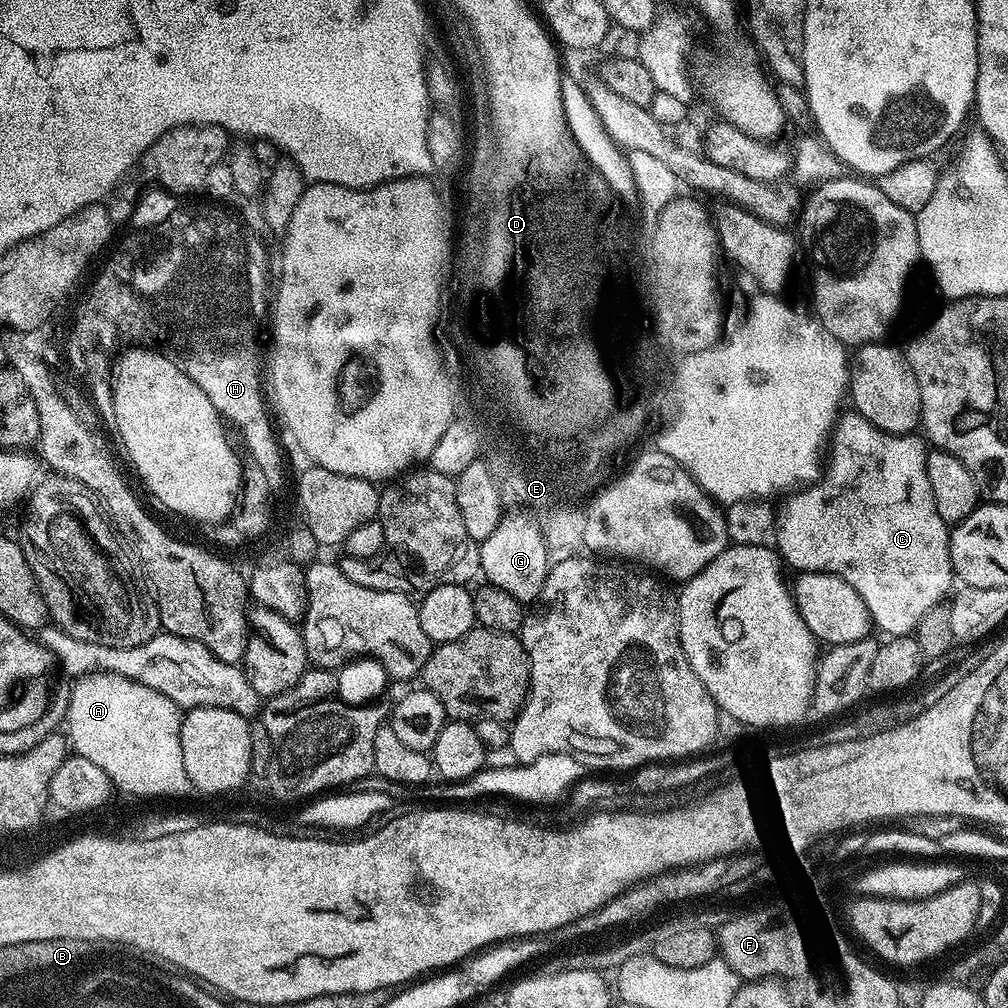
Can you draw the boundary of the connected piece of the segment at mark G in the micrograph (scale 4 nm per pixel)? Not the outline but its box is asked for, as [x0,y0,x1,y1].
[479,517,549,602]

